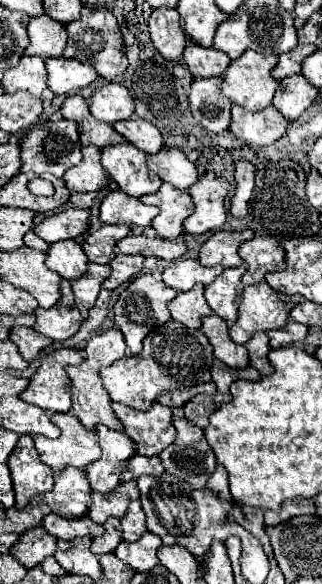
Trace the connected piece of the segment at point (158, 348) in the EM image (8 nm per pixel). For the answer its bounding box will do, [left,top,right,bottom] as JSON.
[100,321,214,411]

